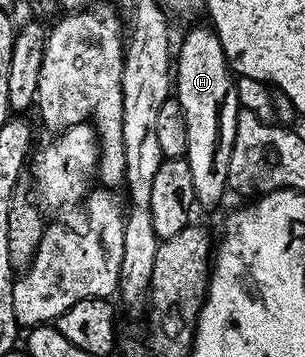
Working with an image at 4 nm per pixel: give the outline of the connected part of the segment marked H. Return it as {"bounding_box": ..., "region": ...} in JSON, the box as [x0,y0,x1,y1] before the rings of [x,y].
{"bounding_box":[174,27,241,206],"region":[[[208,27],[208,29],[192,29],[184,37],[184,42],[179,42],[178,52],[174,57],[174,96],[178,99],[178,103],[182,103],[182,111],[186,114],[186,143],[188,144],[188,151],[186,160],[190,167],[190,175],[194,179],[194,191],[196,192],[196,200],[202,206],[216,205],[223,199],[224,193],[229,192],[228,187],[228,172],[230,171],[230,151],[234,151],[234,131],[236,130],[236,120],[240,114],[241,106],[239,97],[236,94],[236,82],[234,80],[234,73],[229,68],[228,56],[224,53],[224,48],[220,42],[220,36],[215,31],[215,28]]]}

